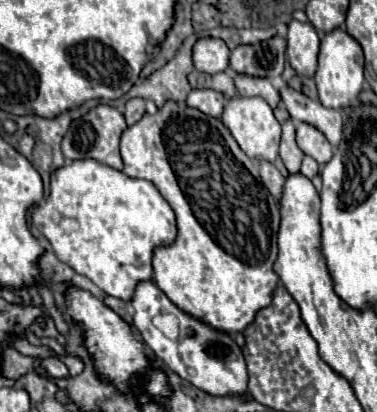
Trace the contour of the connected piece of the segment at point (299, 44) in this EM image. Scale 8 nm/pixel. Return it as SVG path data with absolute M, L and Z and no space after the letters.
M289 22L287 34L287 60L299 76L313 76L317 70L319 36L309 22Z

